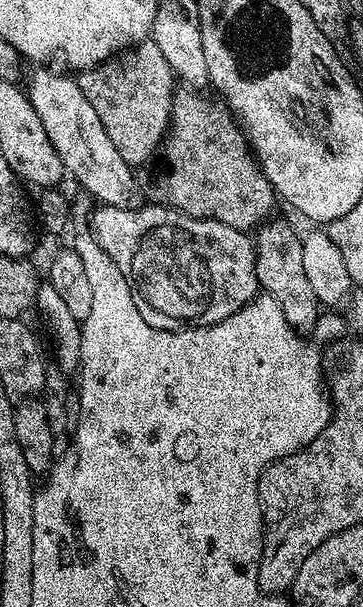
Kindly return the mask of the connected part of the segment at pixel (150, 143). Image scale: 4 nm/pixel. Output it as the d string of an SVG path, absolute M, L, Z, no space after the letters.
M151 39L140 41L138 45L125 49L122 53L116 53L101 65L93 69L83 69L76 74L76 83L87 95L87 103L95 107L95 115L99 115L99 123L103 123L103 131L111 135L111 143L119 150L119 155L128 165L140 167L144 161L153 157L153 152L162 148L165 135L169 132L169 120L173 114L173 94L175 92L175 78L171 67L164 57L163 51Z

